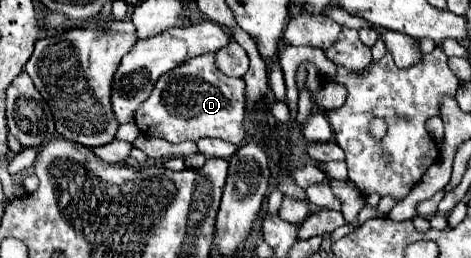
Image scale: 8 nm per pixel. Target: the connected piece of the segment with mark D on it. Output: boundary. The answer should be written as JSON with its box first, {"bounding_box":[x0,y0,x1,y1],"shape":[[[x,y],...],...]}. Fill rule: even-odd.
{"bounding_box":[135,53,245,145],"shape":[[[205,53],[185,61],[173,71],[161,75],[151,95],[139,105],[135,123],[147,137],[159,137],[171,143],[217,137],[233,145],[245,139],[245,81],[227,77],[215,65],[215,53]]]}

